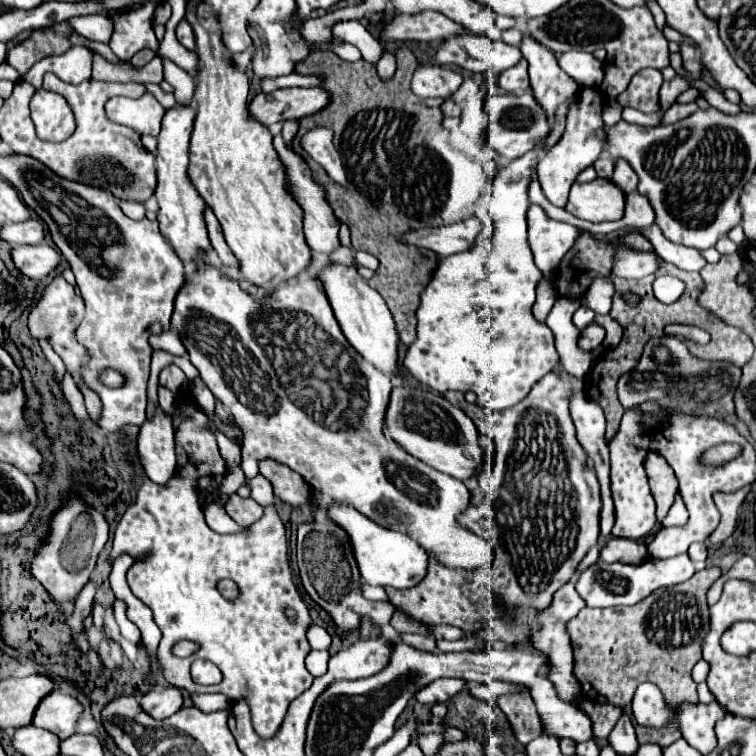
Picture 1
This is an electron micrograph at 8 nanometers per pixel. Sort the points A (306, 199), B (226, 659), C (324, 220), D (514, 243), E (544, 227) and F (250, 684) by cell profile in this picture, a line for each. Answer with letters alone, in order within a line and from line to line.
A C
B F
D
E

